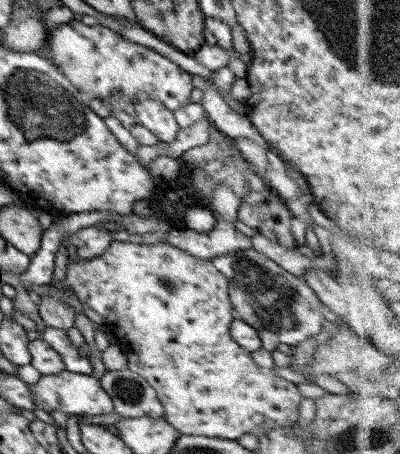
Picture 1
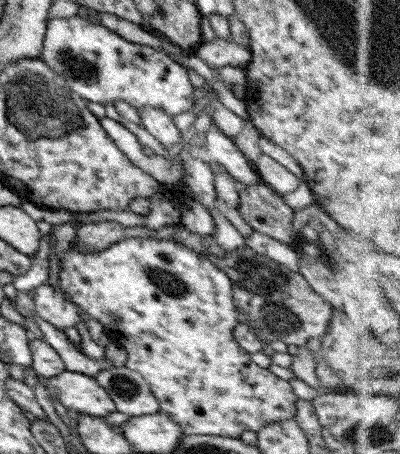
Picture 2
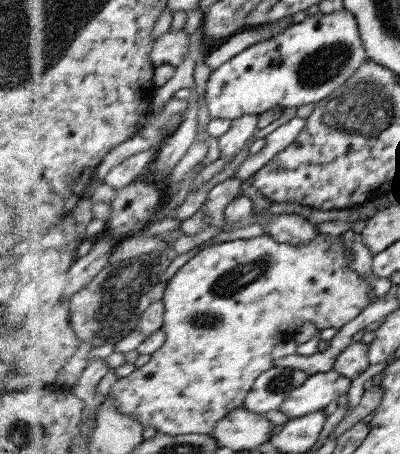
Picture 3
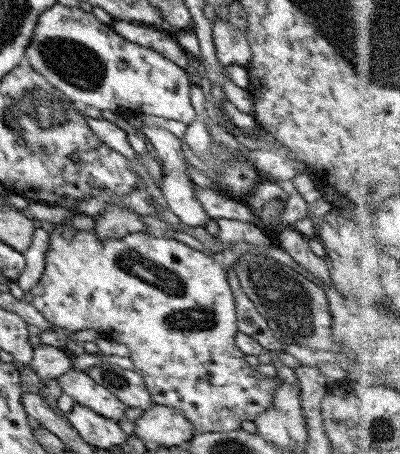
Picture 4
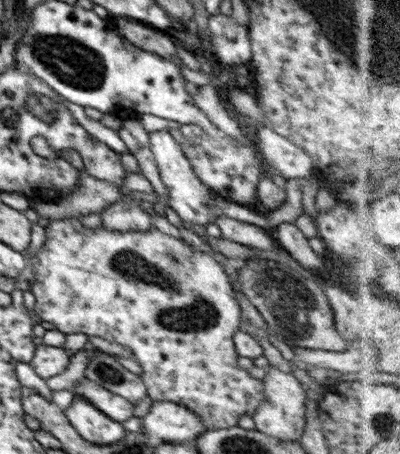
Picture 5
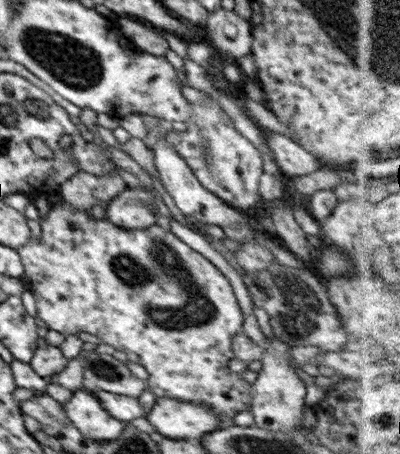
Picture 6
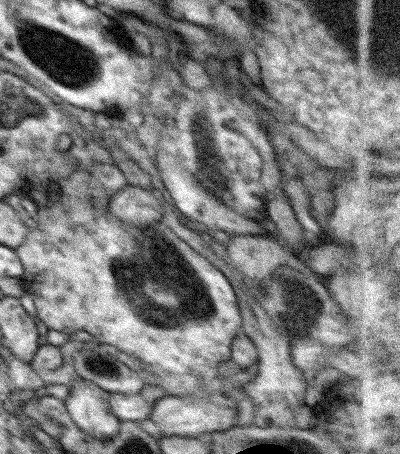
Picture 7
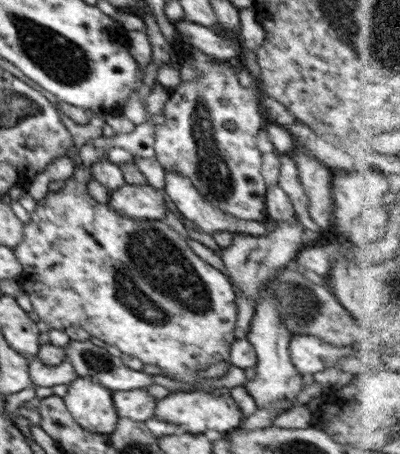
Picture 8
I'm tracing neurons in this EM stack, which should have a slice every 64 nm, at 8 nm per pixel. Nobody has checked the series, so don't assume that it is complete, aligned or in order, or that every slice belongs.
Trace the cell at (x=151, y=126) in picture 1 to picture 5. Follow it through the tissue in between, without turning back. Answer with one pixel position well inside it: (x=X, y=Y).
(x=194, y=202)

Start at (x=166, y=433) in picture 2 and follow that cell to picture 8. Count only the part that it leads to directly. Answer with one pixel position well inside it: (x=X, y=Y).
(x=196, y=412)

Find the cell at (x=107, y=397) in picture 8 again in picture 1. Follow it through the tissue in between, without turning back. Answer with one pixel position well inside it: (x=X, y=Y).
(x=105, y=445)

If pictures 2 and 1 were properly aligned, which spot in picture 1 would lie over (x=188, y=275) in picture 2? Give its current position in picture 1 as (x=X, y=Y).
(x=188, y=275)

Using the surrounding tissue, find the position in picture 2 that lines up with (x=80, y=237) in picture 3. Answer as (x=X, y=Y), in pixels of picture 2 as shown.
(x=319, y=237)

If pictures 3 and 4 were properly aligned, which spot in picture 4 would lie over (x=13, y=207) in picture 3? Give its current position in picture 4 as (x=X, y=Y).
(x=386, y=207)

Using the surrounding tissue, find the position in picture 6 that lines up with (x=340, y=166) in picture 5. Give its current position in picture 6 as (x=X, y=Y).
(x=340, y=166)

